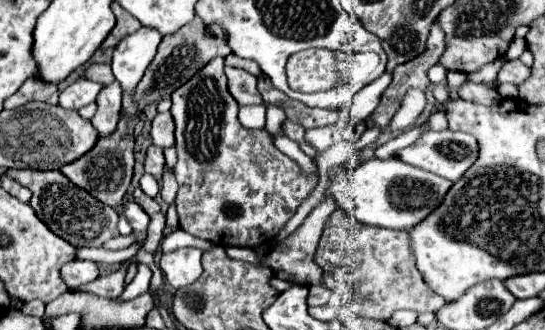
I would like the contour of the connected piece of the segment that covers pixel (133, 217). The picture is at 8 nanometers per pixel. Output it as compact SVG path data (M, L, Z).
M130 201L130 203L128 203L128 207L126 207L126 217L128 217L128 221L130 221L130 225L132 225L132 229L134 229L136 233L146 233L148 223L150 223L150 217L146 215L146 211L144 211L136 201Z

